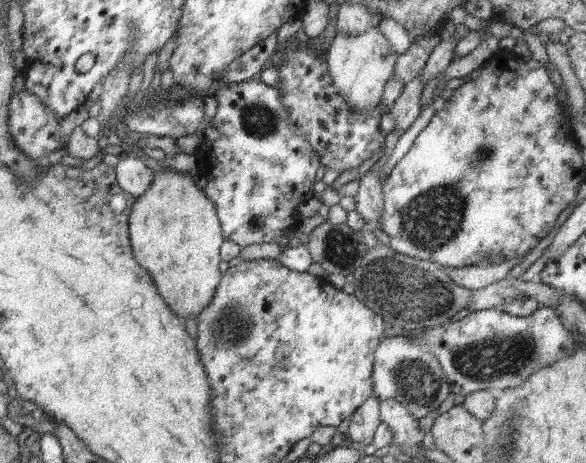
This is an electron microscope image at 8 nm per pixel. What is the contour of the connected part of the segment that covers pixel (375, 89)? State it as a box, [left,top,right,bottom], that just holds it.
[326,26,398,112]

